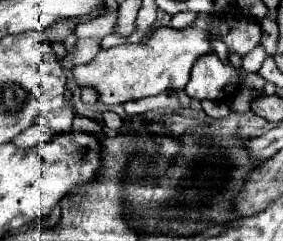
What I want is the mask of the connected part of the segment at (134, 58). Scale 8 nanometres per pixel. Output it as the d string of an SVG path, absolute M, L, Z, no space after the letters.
M199 18L195 20L189 28L183 30L173 30L173 28L157 28L149 34L147 42L141 44L119 44L107 50L101 50L89 64L75 66L73 76L79 88L93 88L99 94L101 104L105 106L115 106L115 104L125 104L129 100L139 100L147 96L161 94L165 90L183 90L183 86L189 82L189 72L195 60L203 54L211 52L209 44L209 18Z

